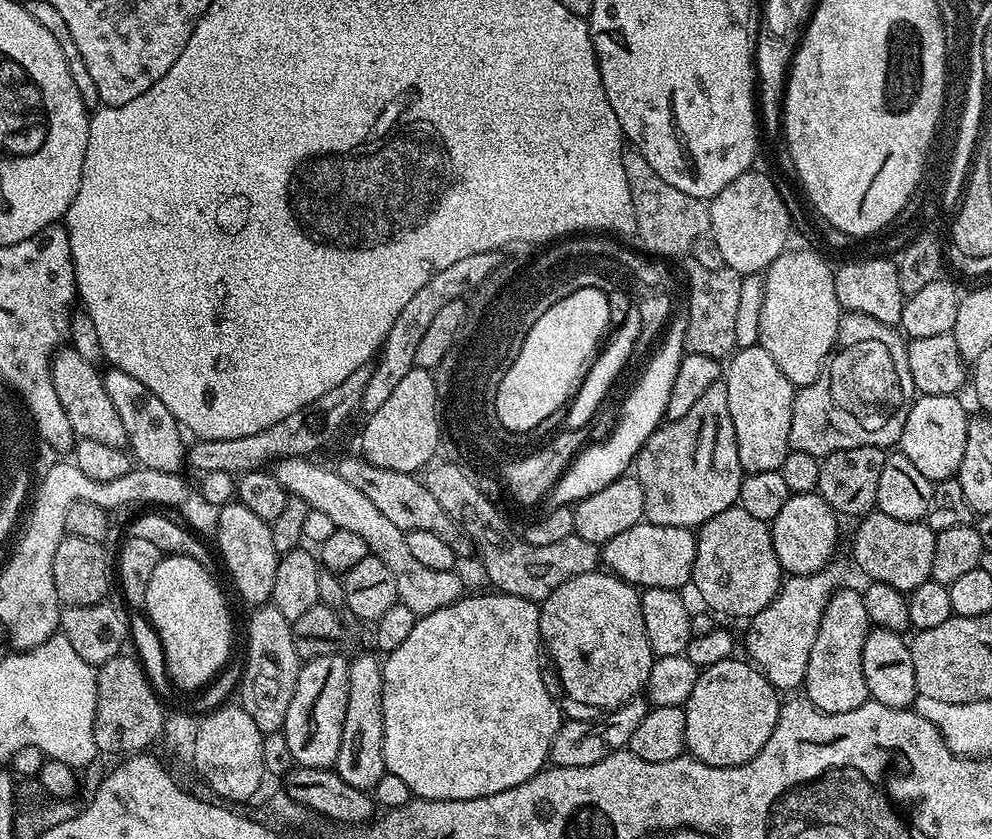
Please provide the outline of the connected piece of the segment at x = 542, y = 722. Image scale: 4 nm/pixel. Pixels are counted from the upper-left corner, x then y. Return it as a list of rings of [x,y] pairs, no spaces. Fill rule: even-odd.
[[[495,590],[489,593],[489,596],[465,594],[450,606],[442,606],[442,610],[434,610],[419,617],[414,630],[410,630],[409,636],[406,637],[406,642],[402,642],[398,650],[387,653],[383,661],[384,766],[387,771],[398,774],[398,778],[402,778],[406,786],[410,786],[413,797],[422,800],[482,798],[498,794],[502,790],[510,790],[510,786],[526,782],[549,763],[548,751],[554,742],[554,734],[558,734],[562,723],[562,708],[561,705],[560,708],[556,705],[555,698],[548,693],[548,688],[544,685],[544,672],[540,669],[540,652],[542,656],[540,609],[534,600],[505,596]]]

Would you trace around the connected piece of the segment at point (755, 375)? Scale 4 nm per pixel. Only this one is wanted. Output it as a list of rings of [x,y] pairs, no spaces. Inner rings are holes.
[[[759,346],[739,349],[727,361],[722,383],[726,386],[726,402],[730,402],[730,422],[734,422],[734,434],[738,442],[738,462],[744,467],[745,473],[765,472],[766,470],[779,472],[782,462],[786,462],[790,451],[788,446],[790,418],[797,389],[786,378],[786,374],[778,370],[774,358],[770,358],[770,354],[766,354],[766,350]]]

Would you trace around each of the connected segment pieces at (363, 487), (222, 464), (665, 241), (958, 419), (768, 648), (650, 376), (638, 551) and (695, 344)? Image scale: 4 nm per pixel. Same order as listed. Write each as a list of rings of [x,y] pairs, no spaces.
[[[359,455],[346,456],[338,465],[336,471],[339,476],[350,482],[352,486],[361,490],[366,498],[387,519],[398,526],[401,532],[407,534],[414,530],[430,530],[432,534],[436,534],[444,542],[455,549],[458,554],[464,554],[464,551],[469,551],[469,541],[462,535],[456,523],[449,518],[442,506],[439,505],[438,500],[434,498],[434,494],[430,493],[425,483],[420,483],[415,475],[409,472],[386,470],[384,467],[376,467],[369,463]]]
[[[368,366],[354,370],[354,374],[346,378],[346,382],[341,382],[339,386],[334,386],[334,390],[322,394],[322,398],[314,398],[310,406],[302,406],[302,410],[282,418],[282,422],[274,422],[274,426],[266,426],[266,430],[258,430],[258,434],[246,434],[246,438],[229,440],[197,439],[196,445],[187,449],[187,463],[193,464],[200,474],[214,470],[243,474],[263,469],[267,460],[275,462],[285,460],[287,456],[311,457],[311,452],[326,447],[339,434],[340,427],[347,422],[348,416],[358,412],[366,394],[366,382],[370,382],[371,374],[372,368]]]
[[[631,146],[624,150],[624,169],[630,198],[634,198],[635,235],[640,236],[644,243],[642,248],[645,253],[656,258],[680,256],[683,252],[685,255],[696,240],[709,235],[710,214],[705,201],[690,198],[690,194],[682,194],[682,190],[670,186],[670,182],[665,182],[654,171],[654,166],[650,166],[650,162],[646,162],[646,158],[642,158],[642,154]]]
[[[917,395],[912,401],[912,409],[906,418],[902,438],[898,445],[915,468],[933,482],[950,480],[959,473],[962,466],[962,454],[966,454],[966,434],[970,412],[964,409],[959,395],[922,396]]]
[[[831,571],[815,572],[809,576],[789,575],[780,585],[780,593],[773,598],[770,606],[762,609],[757,616],[747,621],[748,633],[742,636],[742,648],[745,648],[747,659],[764,673],[764,677],[779,691],[786,692],[792,688],[799,689],[804,683],[806,666],[810,662],[810,650],[814,646],[814,638],[818,634],[818,626],[822,622],[822,614],[826,610],[832,593],[837,591],[838,583],[831,576]]]
[[[675,368],[648,370],[641,374],[640,381],[632,388],[632,393],[627,393],[623,397],[619,420],[608,438],[589,443],[583,450],[576,452],[568,467],[558,477],[556,484],[546,496],[547,503],[551,507],[575,506],[580,500],[590,498],[590,494],[598,494],[598,490],[610,486],[610,482],[625,475],[633,467],[636,455],[666,417],[670,389],[674,386],[674,378],[677,374]]]
[[[641,522],[630,526],[630,530],[622,530],[622,534],[614,534],[614,538],[607,540],[602,545],[602,564],[607,571],[611,572],[613,576],[619,576],[621,580],[625,580],[627,584],[639,586],[641,589],[646,588],[675,588],[677,590],[683,589],[683,584],[687,585],[692,579],[692,571],[694,570],[694,554],[696,553],[696,532],[690,528],[679,528],[678,526],[658,526],[657,524],[650,524]]]
[[[693,263],[691,267],[688,272],[688,316],[684,326],[685,349],[723,361],[737,351],[734,322],[738,315],[738,298],[742,295],[742,277],[727,266],[706,270],[706,266]]]

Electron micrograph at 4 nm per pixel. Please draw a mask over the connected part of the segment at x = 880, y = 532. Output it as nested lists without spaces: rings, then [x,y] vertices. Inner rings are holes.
[[[873,510],[857,524],[860,525],[852,538],[852,556],[869,581],[886,582],[886,586],[894,586],[894,590],[907,594],[932,579],[936,533],[927,523],[919,520],[902,522]]]

